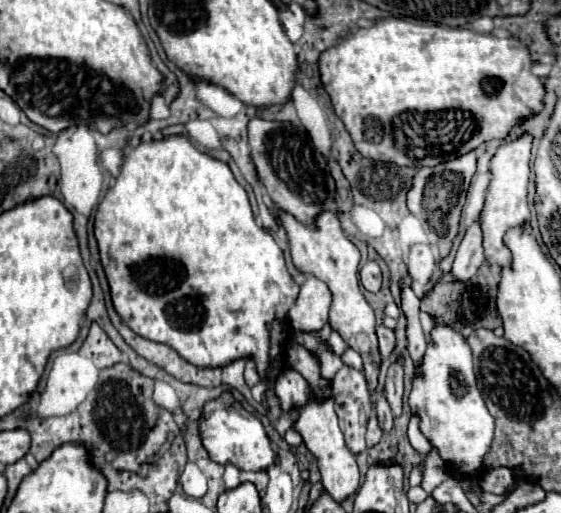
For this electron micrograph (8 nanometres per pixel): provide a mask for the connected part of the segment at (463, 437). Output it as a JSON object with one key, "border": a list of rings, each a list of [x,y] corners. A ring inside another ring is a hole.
{"border":[[[445,324],[435,326],[431,336],[433,342],[427,346],[423,364],[419,366],[423,378],[413,380],[409,406],[421,416],[421,432],[439,450],[453,472],[481,472],[483,456],[493,440],[495,420],[477,390],[469,344],[459,332]]]}

